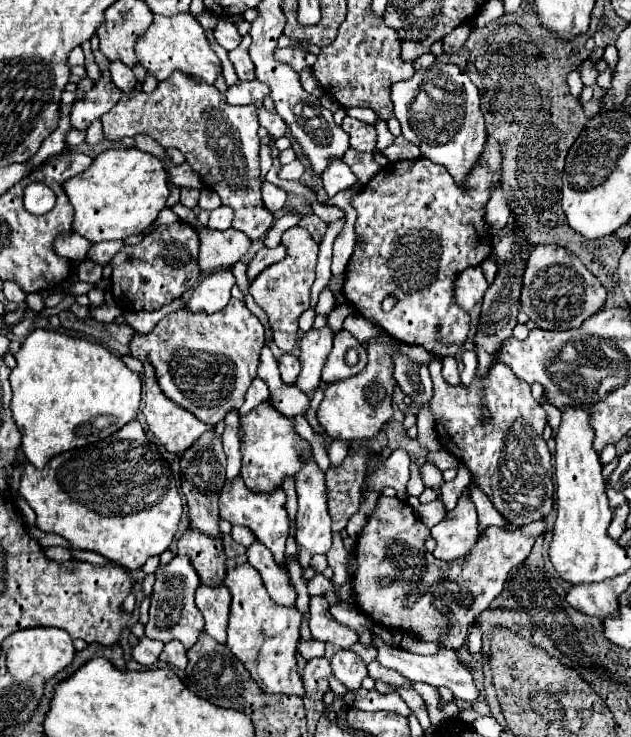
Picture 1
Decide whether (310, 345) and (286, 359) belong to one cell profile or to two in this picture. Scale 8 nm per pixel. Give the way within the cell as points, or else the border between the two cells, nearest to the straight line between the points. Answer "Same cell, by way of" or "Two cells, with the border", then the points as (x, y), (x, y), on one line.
Two cells, with the border (293, 385), (296, 382), (297, 376), (300, 374), (301, 371), (300, 360), (298, 358)

